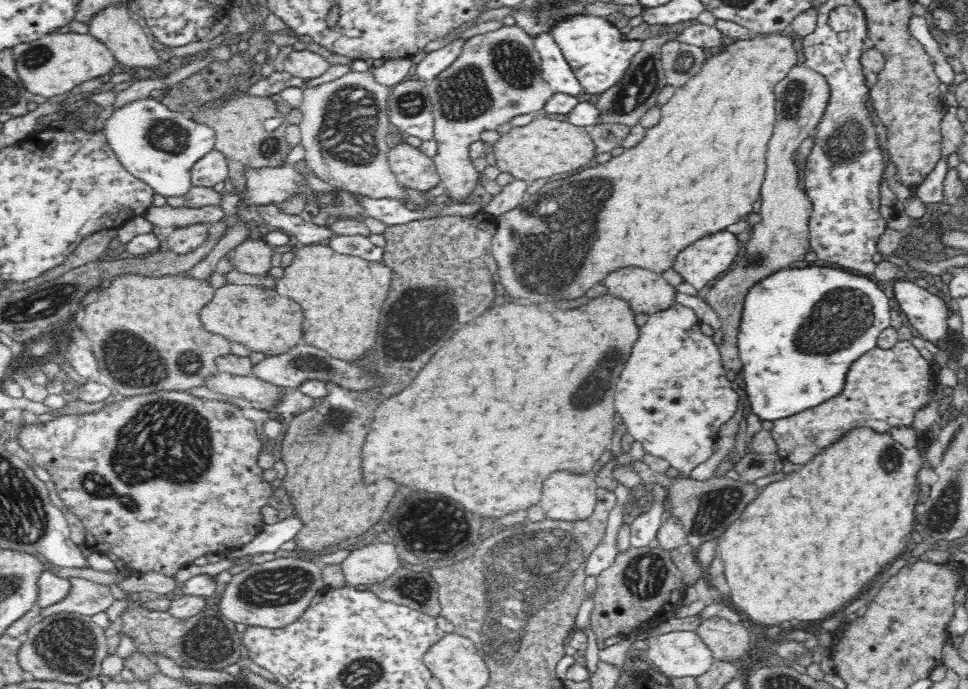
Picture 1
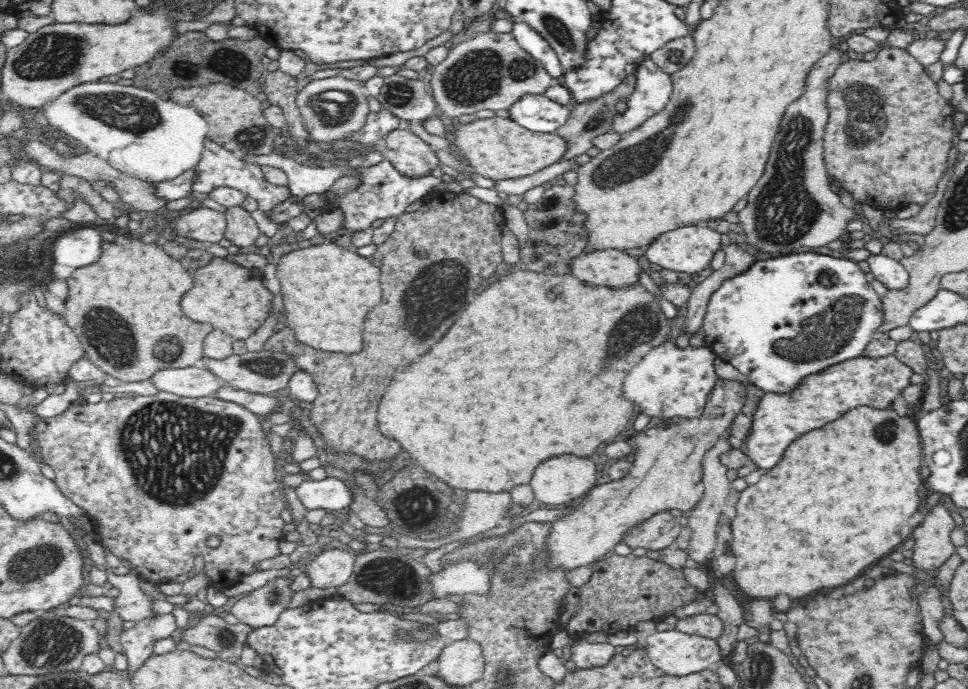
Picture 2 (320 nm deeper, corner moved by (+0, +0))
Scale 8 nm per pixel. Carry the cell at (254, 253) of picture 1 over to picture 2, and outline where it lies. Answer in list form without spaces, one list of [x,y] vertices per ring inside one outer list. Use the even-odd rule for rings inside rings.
[[[242,206],[226,208],[225,217],[227,220],[226,240],[240,250],[253,246],[261,233],[256,225],[256,217],[244,210]]]

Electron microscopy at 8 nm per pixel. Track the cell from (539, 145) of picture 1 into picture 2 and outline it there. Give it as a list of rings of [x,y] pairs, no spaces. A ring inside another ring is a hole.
[[[497,115],[460,123],[453,134],[456,147],[474,167],[475,172],[492,180],[506,180],[506,178],[536,174],[562,160],[568,150],[568,141],[557,132],[534,132],[509,117],[503,118]]]

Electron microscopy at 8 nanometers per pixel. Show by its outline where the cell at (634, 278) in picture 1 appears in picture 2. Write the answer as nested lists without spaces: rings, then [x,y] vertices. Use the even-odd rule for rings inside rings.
[[[616,249],[598,250],[578,256],[572,262],[572,273],[590,286],[632,288],[640,282],[642,266],[637,257]]]

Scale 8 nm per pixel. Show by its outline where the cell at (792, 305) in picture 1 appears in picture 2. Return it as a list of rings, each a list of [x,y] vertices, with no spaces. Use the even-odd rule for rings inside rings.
[[[802,252],[802,254],[790,254],[788,256],[754,261],[752,266],[744,272],[723,281],[710,298],[702,327],[706,344],[719,358],[732,364],[744,376],[748,376],[748,380],[752,385],[758,386],[765,393],[792,394],[792,392],[796,392],[800,388],[802,380],[806,380],[808,376],[818,375],[830,366],[862,355],[862,352],[866,350],[866,346],[870,342],[883,336],[878,330],[882,328],[884,314],[886,314],[886,311],[884,311],[882,298],[874,291],[870,283],[866,281],[865,273],[858,267],[856,262],[843,257],[832,258],[832,256]]]

